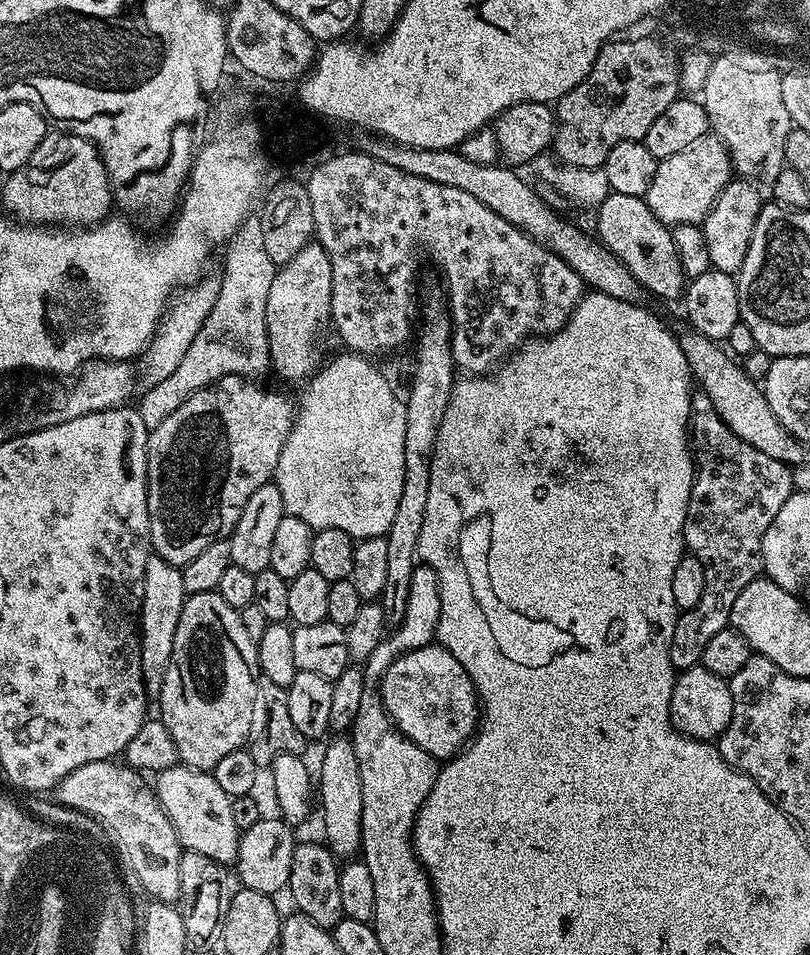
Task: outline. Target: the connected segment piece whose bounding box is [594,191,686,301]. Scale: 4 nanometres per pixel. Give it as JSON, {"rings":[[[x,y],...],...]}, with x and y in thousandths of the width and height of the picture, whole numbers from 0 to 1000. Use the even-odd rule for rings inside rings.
{"rings":[[[752,200],[749,207],[738,215],[735,222],[735,246],[741,254],[770,275],[773,283],[783,287],[791,303],[796,307],[806,306],[820,314],[838,315],[847,305],[847,290],[837,262],[832,258],[830,239],[807,228],[799,208]]]}

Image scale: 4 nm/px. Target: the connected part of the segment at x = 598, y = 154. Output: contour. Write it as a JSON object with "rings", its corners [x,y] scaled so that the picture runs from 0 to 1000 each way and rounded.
{"rings":[[[790,38],[786,42],[760,40],[741,51],[738,61],[728,77],[709,94],[704,94],[693,105],[685,106],[684,120],[688,135],[684,143],[684,160],[693,173],[702,176],[744,176],[748,161],[763,153],[763,149],[794,147],[798,136],[812,125],[812,119],[827,111],[841,99],[841,60],[828,45],[819,46],[805,38]]]}

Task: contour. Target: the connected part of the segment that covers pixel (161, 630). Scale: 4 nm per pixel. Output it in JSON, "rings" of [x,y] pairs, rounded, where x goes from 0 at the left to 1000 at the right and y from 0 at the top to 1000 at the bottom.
{"rings":[[[184,581],[178,602],[178,625],[173,636],[173,696],[178,707],[178,721],[184,730],[196,730],[200,723],[205,697],[215,681],[215,660],[220,660],[220,647],[225,647],[228,627],[222,595],[205,588],[199,582]]]}

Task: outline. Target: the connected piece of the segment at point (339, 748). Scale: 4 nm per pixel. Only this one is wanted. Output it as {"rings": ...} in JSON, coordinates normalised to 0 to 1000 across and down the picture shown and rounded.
{"rings":[[[425,769],[410,774],[399,780],[395,813],[393,808],[393,842],[400,845],[399,879],[410,889],[411,896],[435,898],[444,892],[447,877],[447,810],[442,806],[442,790],[437,790],[433,774]]]}

